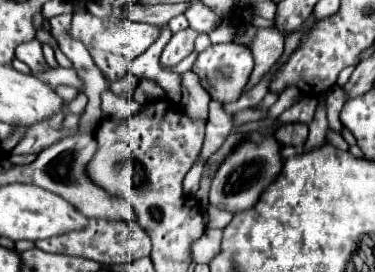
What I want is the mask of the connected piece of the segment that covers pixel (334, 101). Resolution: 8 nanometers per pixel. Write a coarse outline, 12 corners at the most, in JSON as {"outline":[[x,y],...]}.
{"outline":[[332,87],[326,97],[330,131],[342,133],[338,119],[346,101],[342,87]]}

